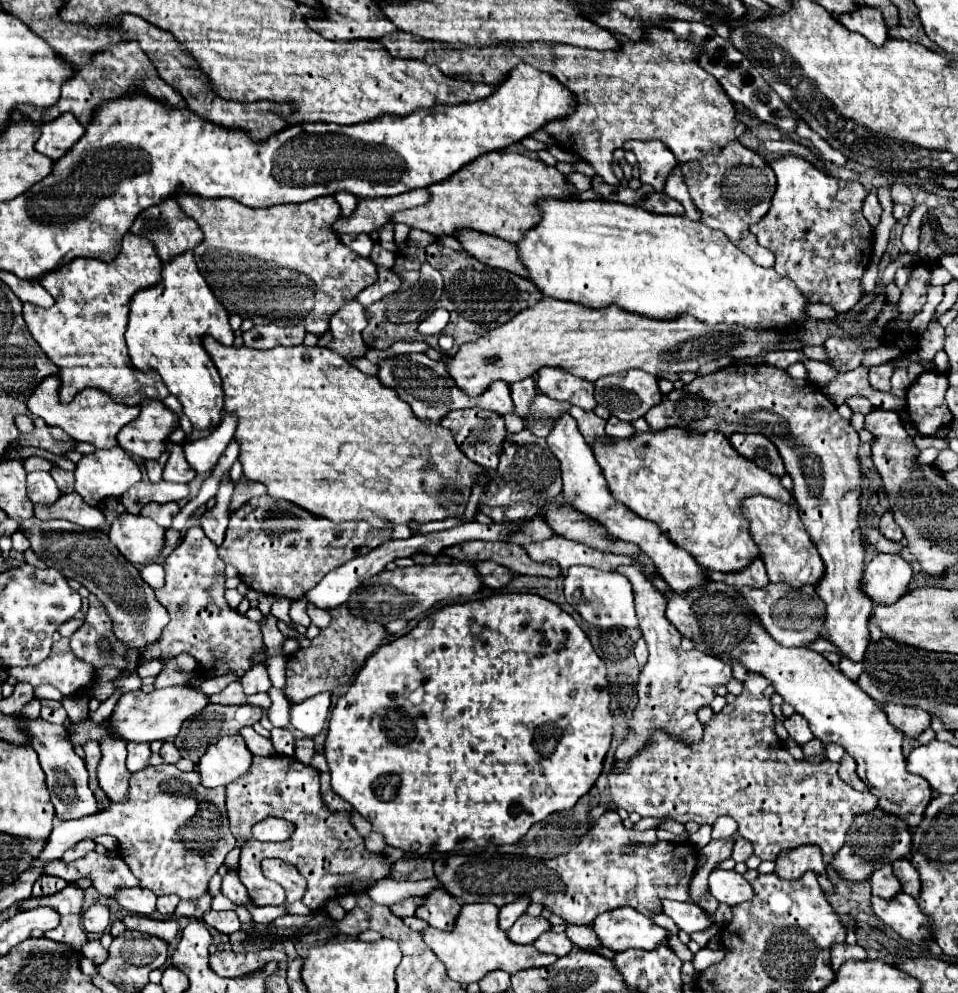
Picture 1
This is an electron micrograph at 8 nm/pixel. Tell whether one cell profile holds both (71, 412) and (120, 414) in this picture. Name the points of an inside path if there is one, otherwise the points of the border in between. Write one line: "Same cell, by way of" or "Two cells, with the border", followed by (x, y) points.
Same cell, by way of (98, 414)

